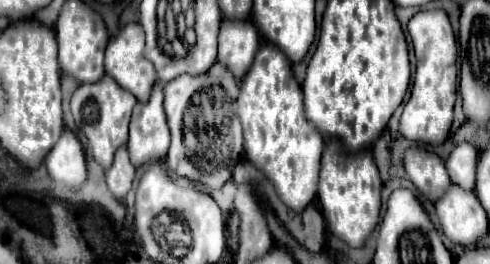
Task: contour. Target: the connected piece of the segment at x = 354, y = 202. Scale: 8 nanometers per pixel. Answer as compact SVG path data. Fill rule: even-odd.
M329 141L321 159L321 177L317 205L323 213L327 229L345 241L349 247L363 247L365 239L373 233L381 209L381 177L373 163L371 151L345 153L337 141Z

